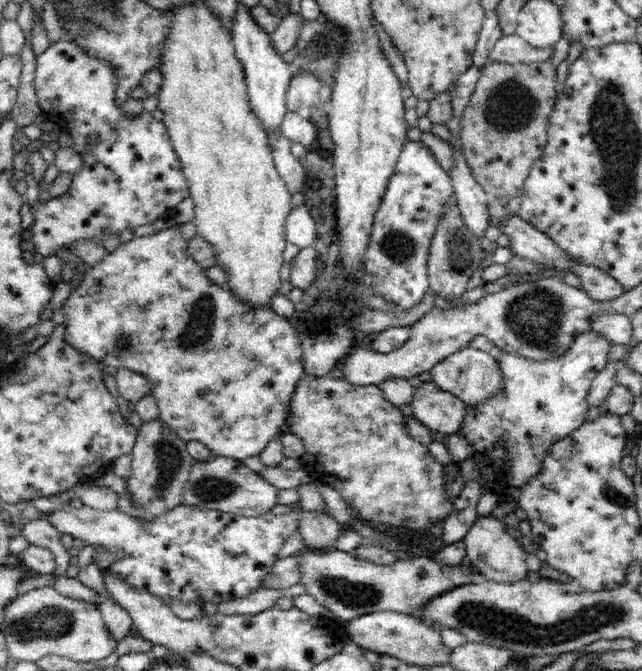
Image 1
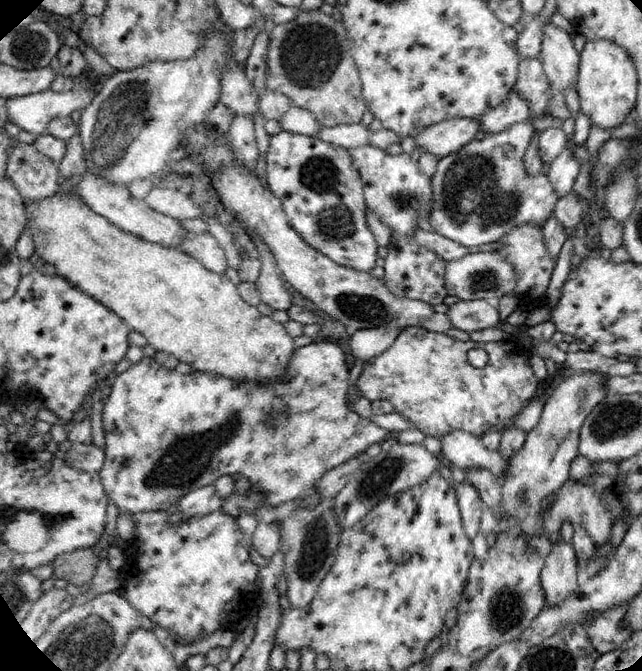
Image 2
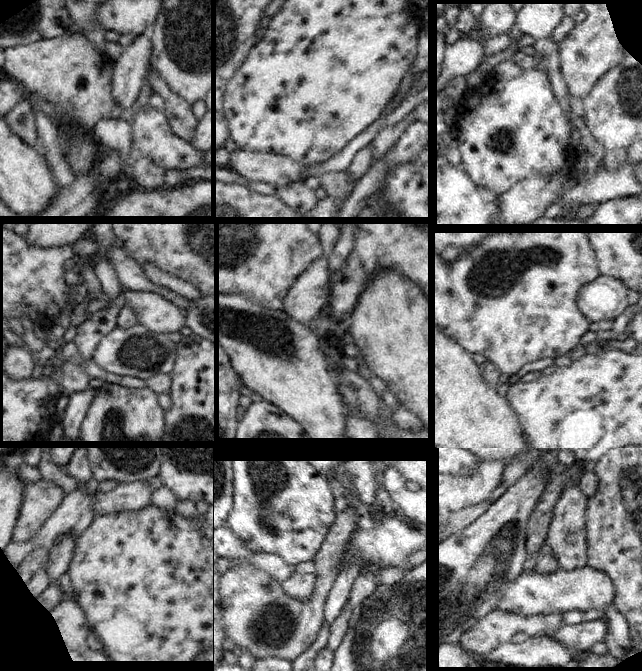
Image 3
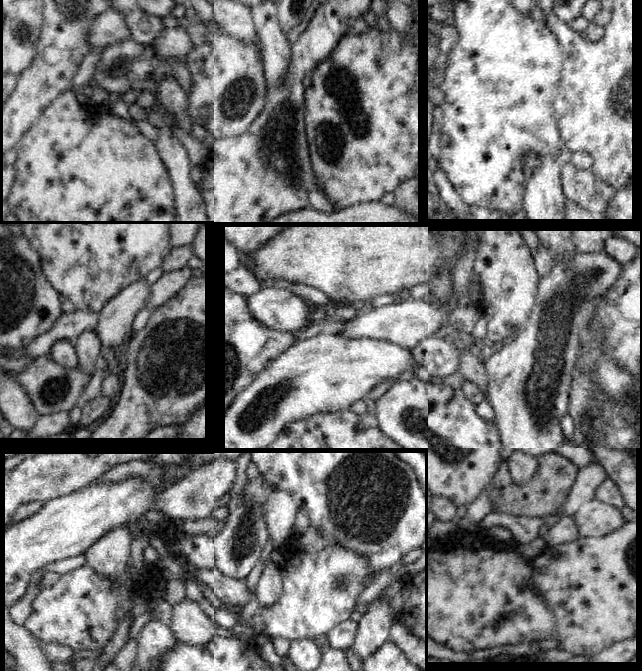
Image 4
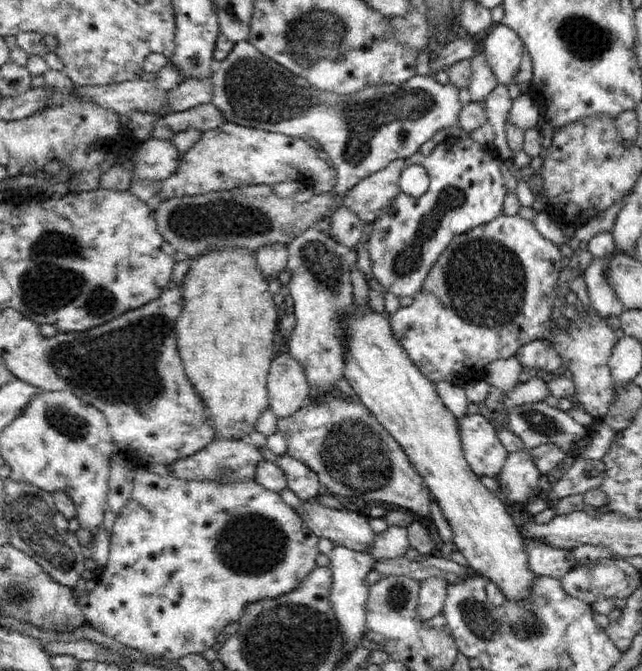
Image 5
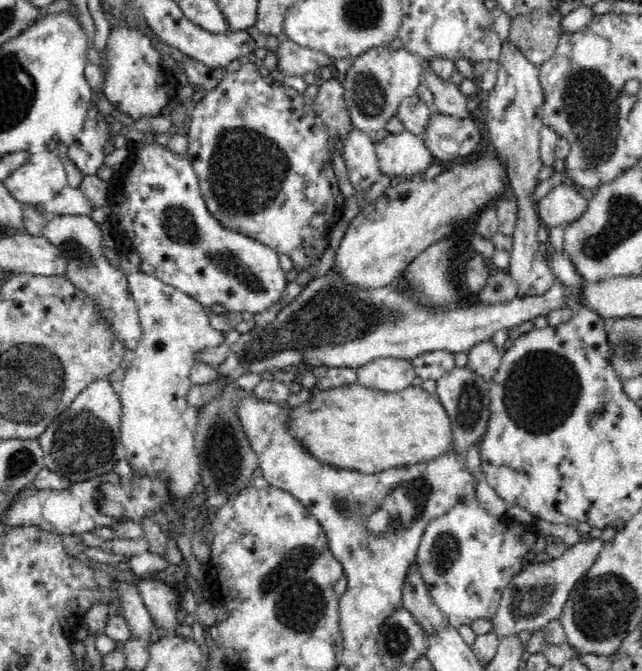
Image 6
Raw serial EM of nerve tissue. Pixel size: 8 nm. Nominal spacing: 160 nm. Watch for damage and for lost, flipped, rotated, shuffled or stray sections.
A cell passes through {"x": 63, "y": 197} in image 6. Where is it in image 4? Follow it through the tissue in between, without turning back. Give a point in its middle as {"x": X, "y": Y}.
{"x": 589, "y": 478}

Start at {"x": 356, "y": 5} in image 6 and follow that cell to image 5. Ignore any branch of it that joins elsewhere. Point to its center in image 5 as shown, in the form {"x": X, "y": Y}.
{"x": 628, "y": 358}

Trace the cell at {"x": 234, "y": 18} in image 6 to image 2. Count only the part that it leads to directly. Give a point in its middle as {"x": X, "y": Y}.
{"x": 441, "y": 140}

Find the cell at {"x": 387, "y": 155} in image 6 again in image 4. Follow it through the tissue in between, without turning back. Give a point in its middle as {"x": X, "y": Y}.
{"x": 194, "y": 499}

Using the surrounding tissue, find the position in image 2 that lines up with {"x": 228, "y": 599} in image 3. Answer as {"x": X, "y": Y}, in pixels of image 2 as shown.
{"x": 350, "y": 75}

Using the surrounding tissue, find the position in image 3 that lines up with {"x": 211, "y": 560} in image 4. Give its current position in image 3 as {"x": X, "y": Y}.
{"x": 88, "y": 328}

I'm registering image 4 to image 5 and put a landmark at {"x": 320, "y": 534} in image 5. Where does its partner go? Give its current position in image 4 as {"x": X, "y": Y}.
{"x": 102, "y": 311}

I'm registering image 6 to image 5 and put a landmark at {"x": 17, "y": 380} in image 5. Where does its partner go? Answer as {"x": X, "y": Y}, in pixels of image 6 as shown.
{"x": 408, "y": 615}

